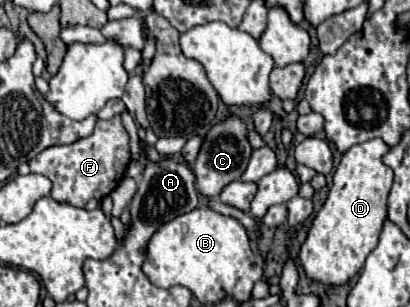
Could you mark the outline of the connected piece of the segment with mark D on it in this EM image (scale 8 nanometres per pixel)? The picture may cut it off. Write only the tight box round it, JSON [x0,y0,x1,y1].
[298,138,394,284]

